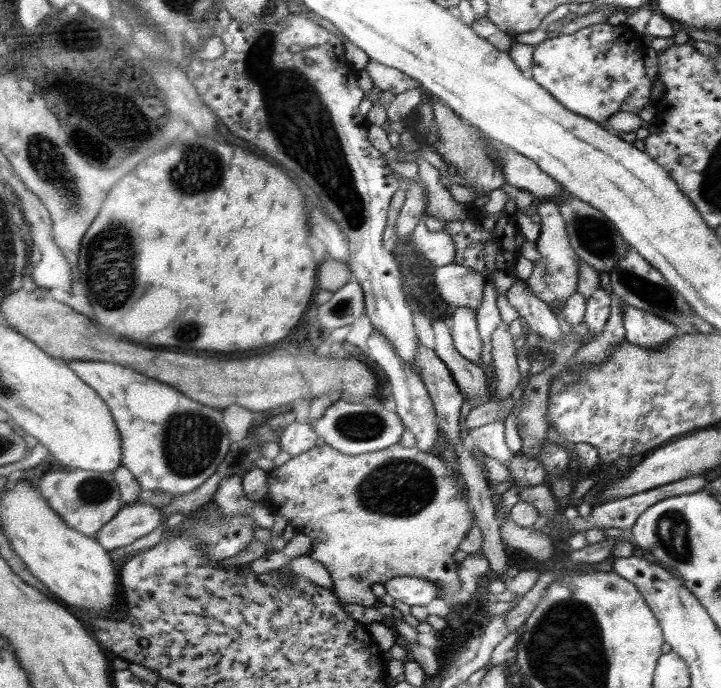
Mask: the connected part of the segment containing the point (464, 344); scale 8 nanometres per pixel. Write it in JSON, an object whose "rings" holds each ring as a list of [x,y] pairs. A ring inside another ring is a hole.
{"rings":[[[456,307],[449,323],[454,348],[466,360],[484,368],[481,357],[483,342],[477,327],[476,311],[468,307]]]}

